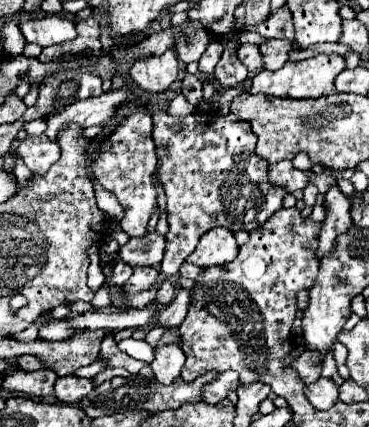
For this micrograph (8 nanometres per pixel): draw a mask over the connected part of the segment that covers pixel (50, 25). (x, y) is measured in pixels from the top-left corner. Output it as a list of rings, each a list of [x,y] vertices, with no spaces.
[[[45,16],[21,22],[21,32],[31,44],[39,44],[41,48],[69,42],[77,36],[75,22],[63,16]]]

